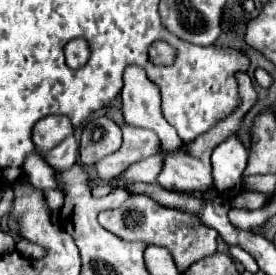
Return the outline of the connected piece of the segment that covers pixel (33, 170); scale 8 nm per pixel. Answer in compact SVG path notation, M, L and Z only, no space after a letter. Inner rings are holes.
M28 156L26 164L24 164L24 180L28 184L36 184L36 188L40 190L60 190L58 180L56 180L56 172L38 156Z

